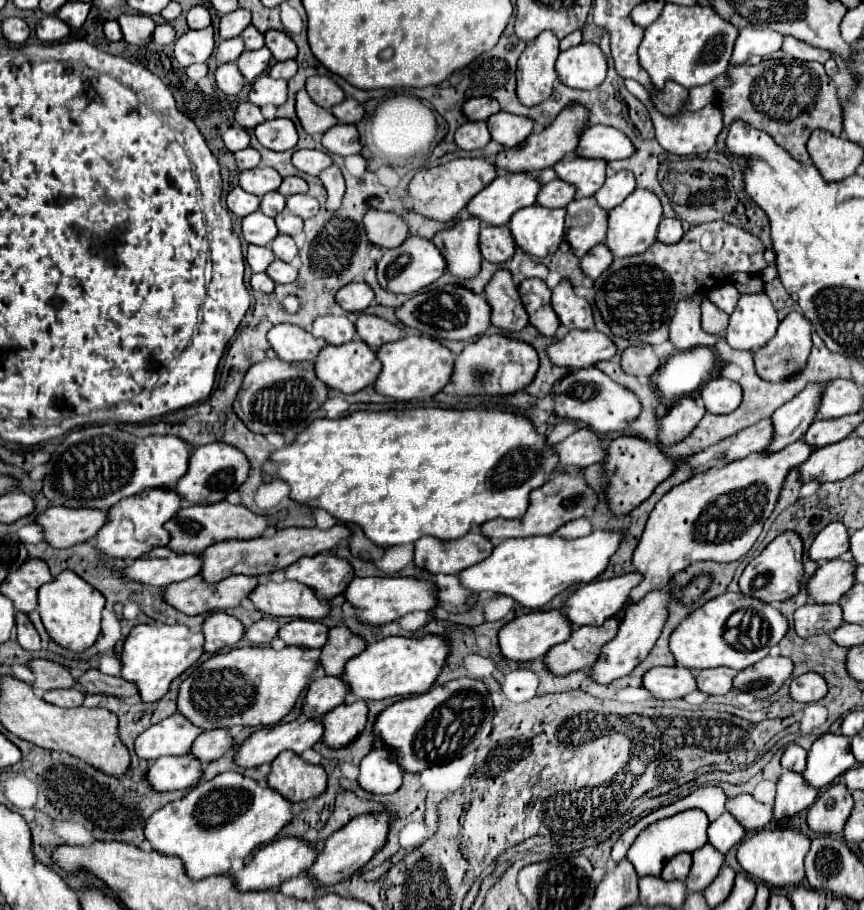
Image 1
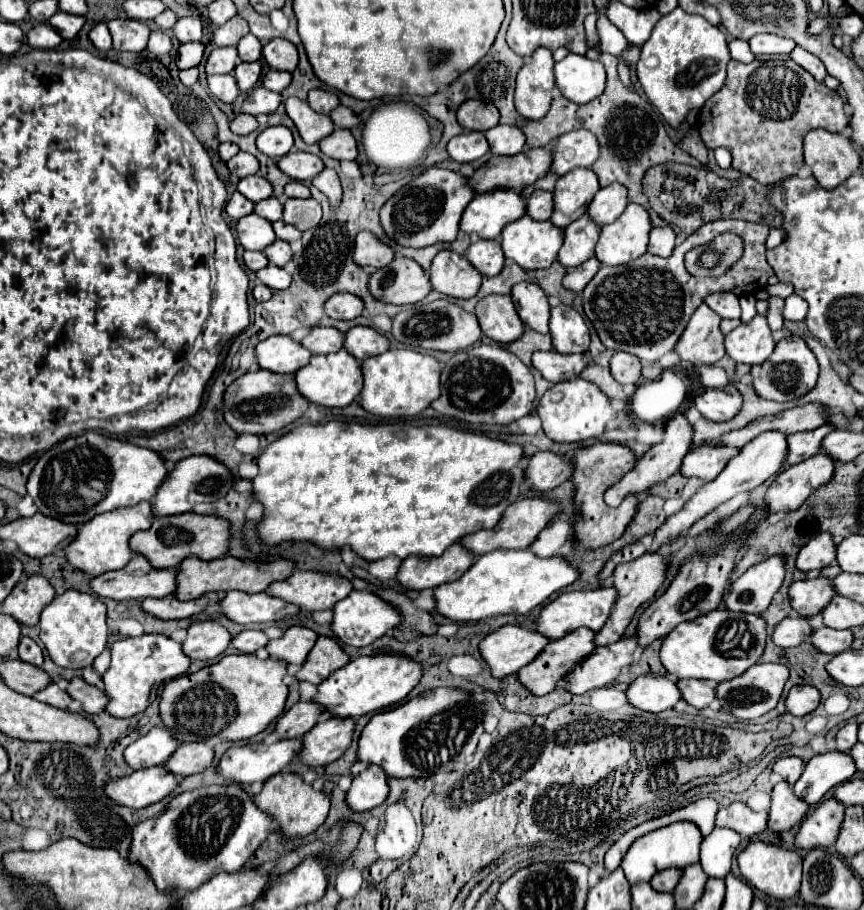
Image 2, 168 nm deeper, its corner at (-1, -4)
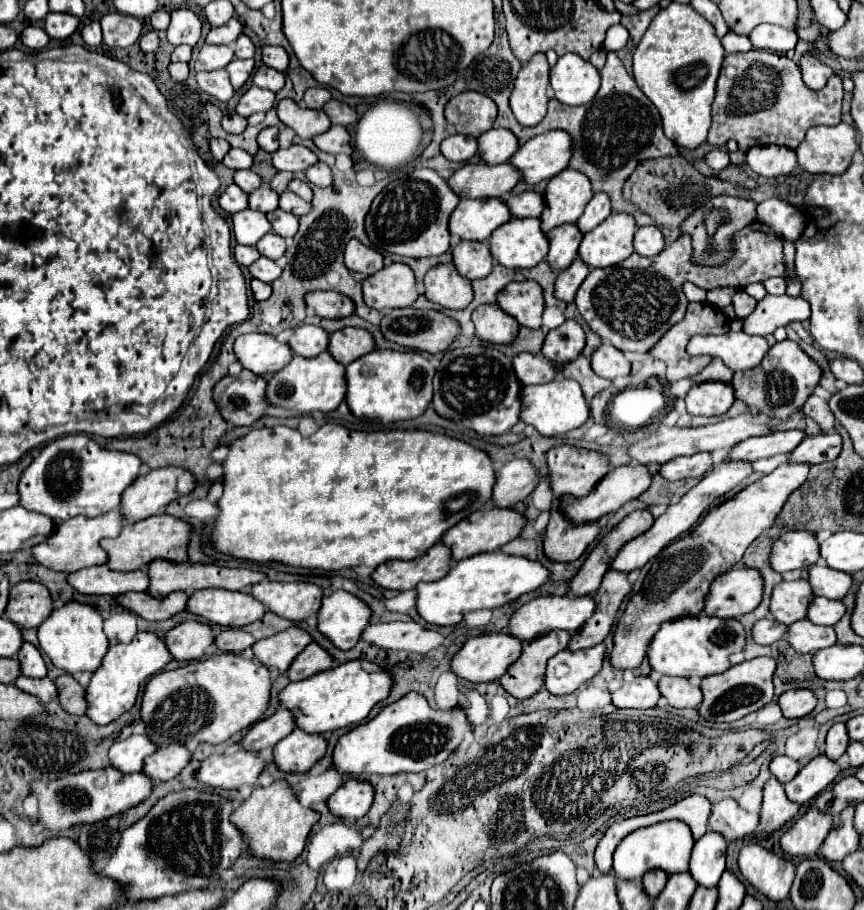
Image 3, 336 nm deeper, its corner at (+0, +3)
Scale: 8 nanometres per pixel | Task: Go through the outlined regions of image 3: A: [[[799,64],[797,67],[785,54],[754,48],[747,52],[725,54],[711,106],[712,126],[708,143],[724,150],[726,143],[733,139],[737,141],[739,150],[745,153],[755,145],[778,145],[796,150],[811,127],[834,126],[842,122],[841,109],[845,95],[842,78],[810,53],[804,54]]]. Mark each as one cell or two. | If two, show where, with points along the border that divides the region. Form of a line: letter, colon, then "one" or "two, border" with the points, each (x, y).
A: two, border (799, 67), (801, 79), (810, 89), (821, 88), (834, 74)

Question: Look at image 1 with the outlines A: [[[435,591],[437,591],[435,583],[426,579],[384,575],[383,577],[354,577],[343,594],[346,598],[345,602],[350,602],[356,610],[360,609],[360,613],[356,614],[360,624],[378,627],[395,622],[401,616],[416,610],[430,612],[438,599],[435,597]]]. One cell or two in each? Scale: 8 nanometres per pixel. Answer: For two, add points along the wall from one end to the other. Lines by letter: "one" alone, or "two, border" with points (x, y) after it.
A: one

